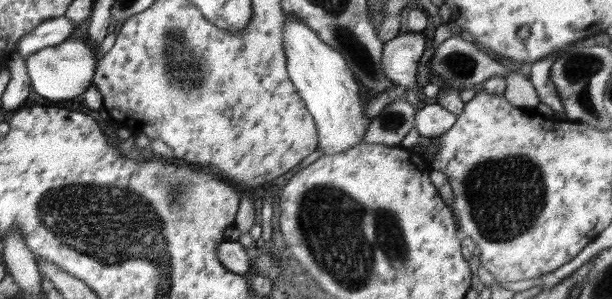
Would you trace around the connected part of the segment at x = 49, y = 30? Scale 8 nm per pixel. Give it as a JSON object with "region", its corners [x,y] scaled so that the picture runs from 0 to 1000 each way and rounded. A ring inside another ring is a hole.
{"region":[[[105,54],[74,67],[56,100],[34,124],[28,140],[28,177],[44,197],[57,171],[72,157],[83,157],[106,137],[126,94],[119,70]]]}

